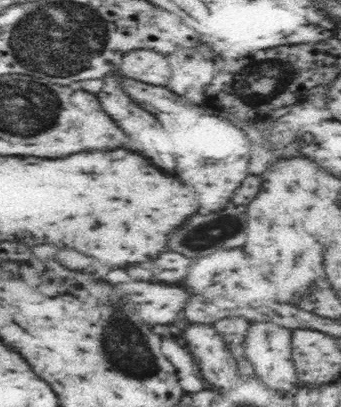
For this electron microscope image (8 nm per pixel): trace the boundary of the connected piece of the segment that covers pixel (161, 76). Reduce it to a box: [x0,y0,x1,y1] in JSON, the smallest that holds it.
[118,49,172,86]

